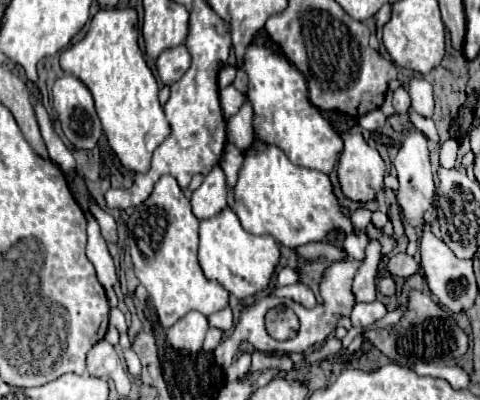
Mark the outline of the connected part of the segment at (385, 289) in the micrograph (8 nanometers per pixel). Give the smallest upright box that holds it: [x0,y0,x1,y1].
[375,269,397,297]

